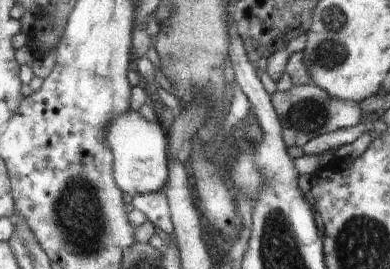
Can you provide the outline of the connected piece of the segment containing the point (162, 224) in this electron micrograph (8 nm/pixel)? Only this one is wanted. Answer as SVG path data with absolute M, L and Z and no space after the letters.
M163 192L145 193L129 198L134 209L146 215L159 234L169 238L173 234L173 223L167 197Z

